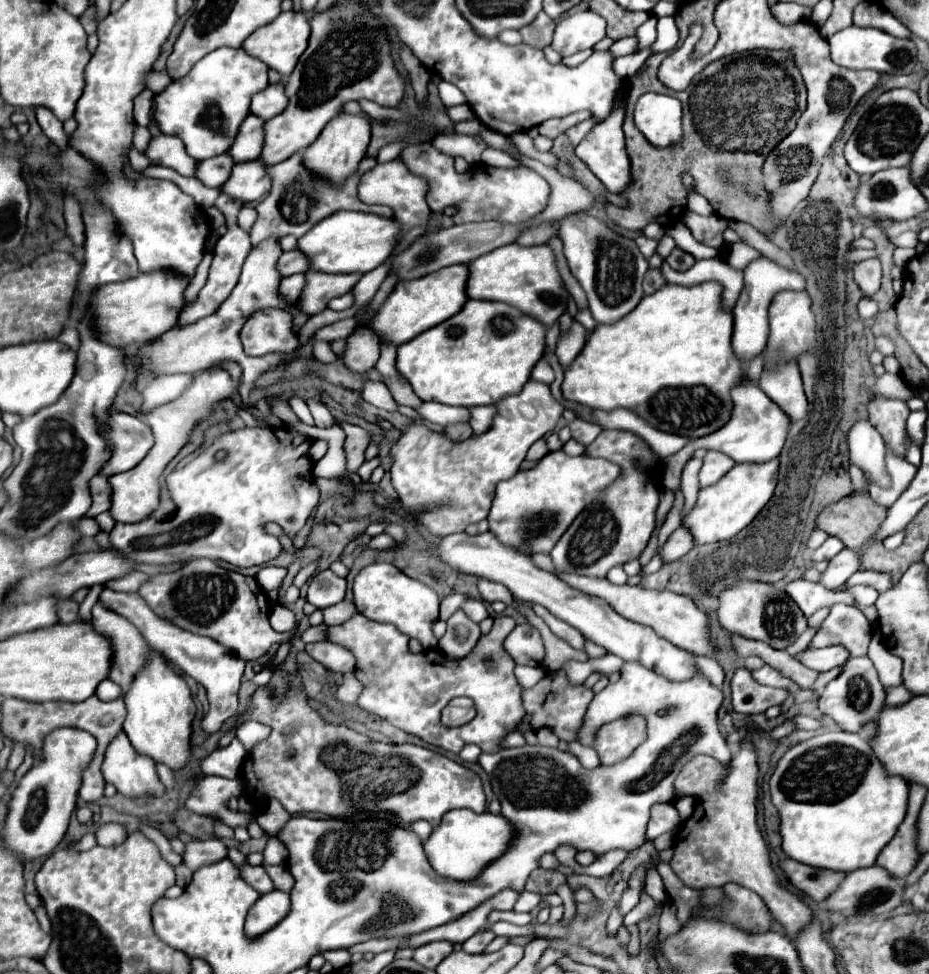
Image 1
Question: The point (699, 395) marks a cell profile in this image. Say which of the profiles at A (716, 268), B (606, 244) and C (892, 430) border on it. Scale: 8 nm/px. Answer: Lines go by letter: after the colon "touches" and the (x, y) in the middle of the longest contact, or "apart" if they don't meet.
A: touches (702, 283)
B: touches (624, 315)
C: apart

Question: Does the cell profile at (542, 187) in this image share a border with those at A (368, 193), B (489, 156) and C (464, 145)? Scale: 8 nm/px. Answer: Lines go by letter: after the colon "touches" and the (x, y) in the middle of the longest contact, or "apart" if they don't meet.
A: touches (423, 177)
B: touches (501, 167)
C: touches (441, 151)

